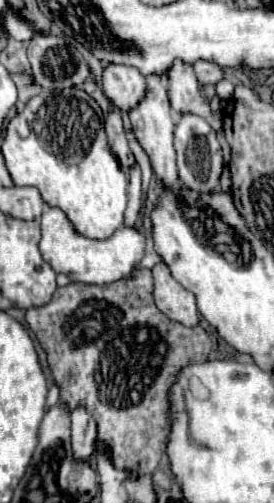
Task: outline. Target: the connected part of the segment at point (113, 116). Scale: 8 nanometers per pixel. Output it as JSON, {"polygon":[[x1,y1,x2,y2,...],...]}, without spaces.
{"polygon":[[116,106,110,108,110,112,106,114,106,136,108,136,108,144,114,152,114,156,120,162,120,168,124,172,130,170,130,166,136,164,134,154,128,146,128,138,126,138,126,130,124,130,124,122,122,122,122,114]]}

